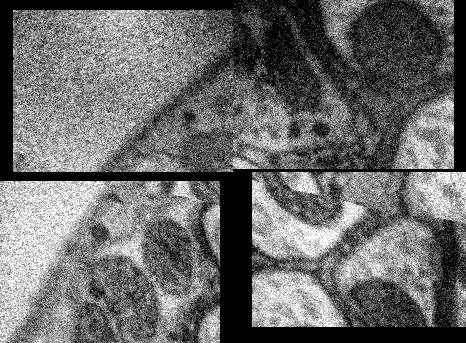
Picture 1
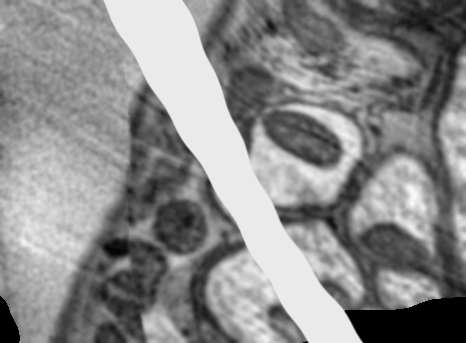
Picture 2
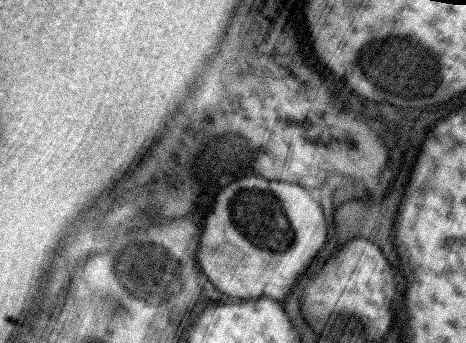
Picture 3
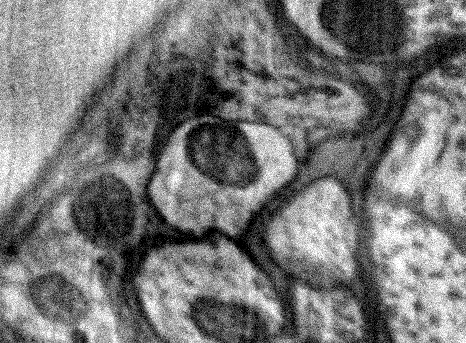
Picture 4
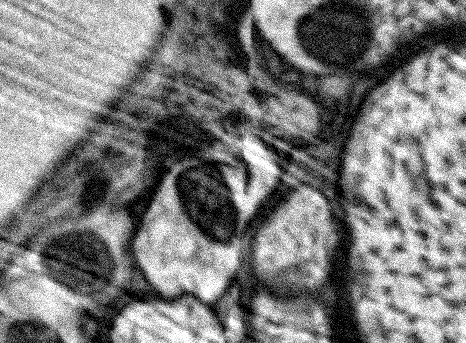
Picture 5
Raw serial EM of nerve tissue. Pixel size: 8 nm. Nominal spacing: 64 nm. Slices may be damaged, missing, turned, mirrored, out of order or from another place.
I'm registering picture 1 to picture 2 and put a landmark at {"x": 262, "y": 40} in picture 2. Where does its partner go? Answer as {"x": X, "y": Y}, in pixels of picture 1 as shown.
{"x": 233, "y": 82}

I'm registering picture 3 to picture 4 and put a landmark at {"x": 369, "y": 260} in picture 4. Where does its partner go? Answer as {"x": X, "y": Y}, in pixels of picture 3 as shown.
{"x": 407, "y": 311}

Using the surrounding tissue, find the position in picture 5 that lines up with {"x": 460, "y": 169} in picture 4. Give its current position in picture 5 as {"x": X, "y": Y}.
{"x": 412, "y": 186}

